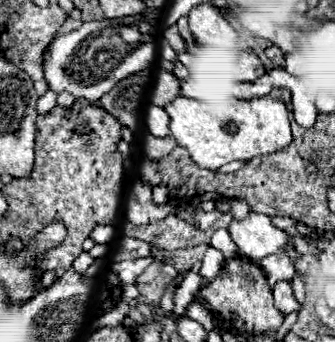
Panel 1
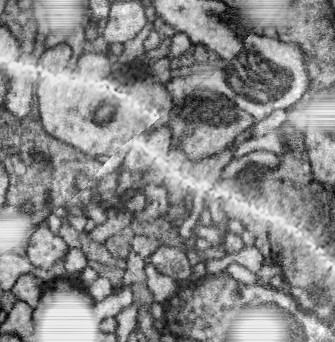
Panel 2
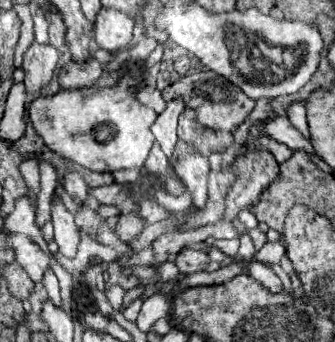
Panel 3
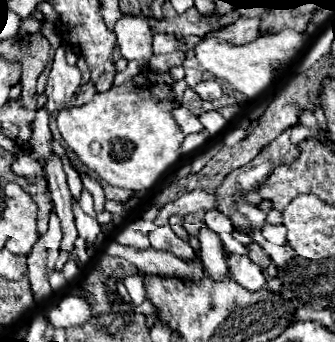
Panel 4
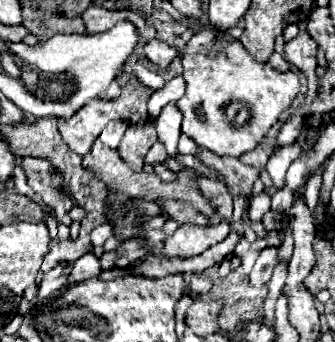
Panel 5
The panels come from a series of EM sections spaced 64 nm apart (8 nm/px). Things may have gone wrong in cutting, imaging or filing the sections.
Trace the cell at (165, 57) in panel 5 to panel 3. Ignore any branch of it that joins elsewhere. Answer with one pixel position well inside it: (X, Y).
(182, 65)

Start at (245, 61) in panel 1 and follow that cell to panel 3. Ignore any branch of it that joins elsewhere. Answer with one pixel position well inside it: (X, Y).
(81, 75)

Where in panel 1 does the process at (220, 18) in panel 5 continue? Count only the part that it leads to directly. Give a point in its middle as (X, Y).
(208, 24)

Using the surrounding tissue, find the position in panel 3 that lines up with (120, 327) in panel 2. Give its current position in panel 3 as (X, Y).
(130, 331)

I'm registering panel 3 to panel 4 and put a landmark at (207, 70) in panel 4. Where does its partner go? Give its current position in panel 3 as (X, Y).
(184, 44)

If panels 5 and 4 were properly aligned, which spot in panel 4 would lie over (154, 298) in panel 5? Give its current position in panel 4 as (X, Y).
(164, 299)

